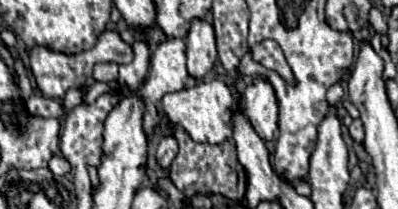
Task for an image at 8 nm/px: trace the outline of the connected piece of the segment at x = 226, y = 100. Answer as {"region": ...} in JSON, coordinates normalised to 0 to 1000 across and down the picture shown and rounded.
{"region":[[[530,378],[530,388],[495,388],[485,416],[465,416],[440,445],[420,445],[405,474],[405,522],[425,560],[430,589],[455,598],[485,675],[495,684],[560,684],[580,665],[580,512],[590,502],[590,464],[565,388]]]}

